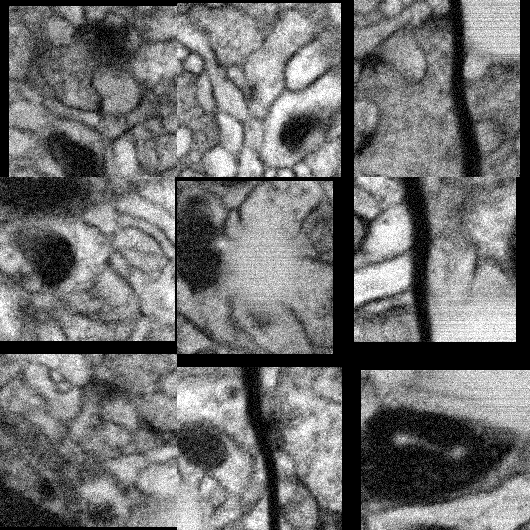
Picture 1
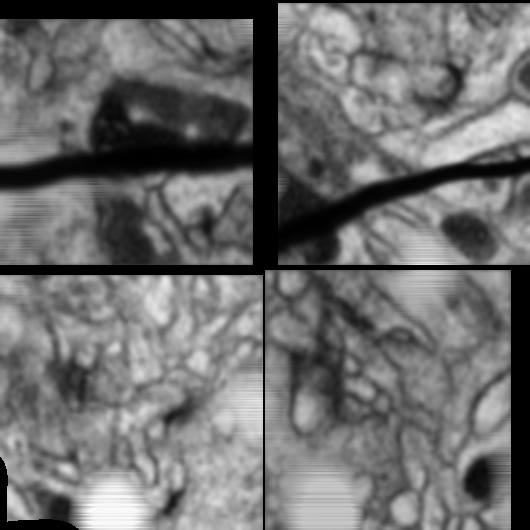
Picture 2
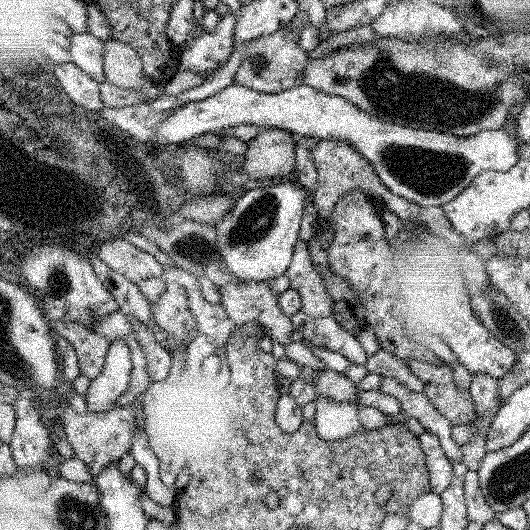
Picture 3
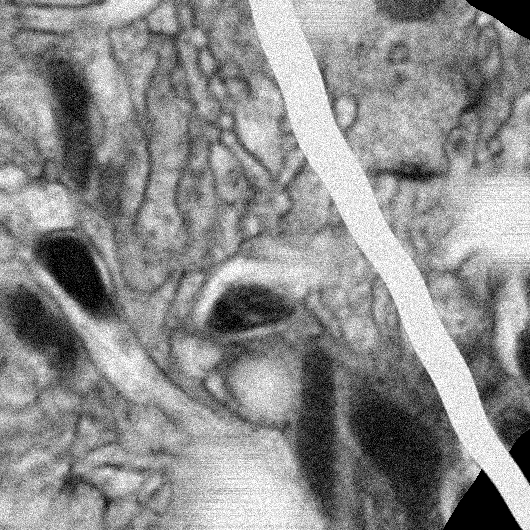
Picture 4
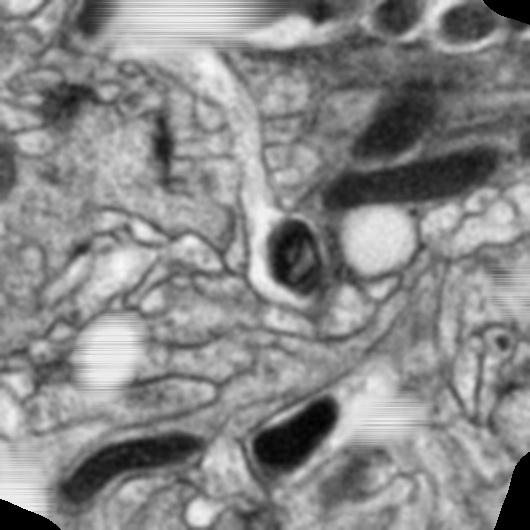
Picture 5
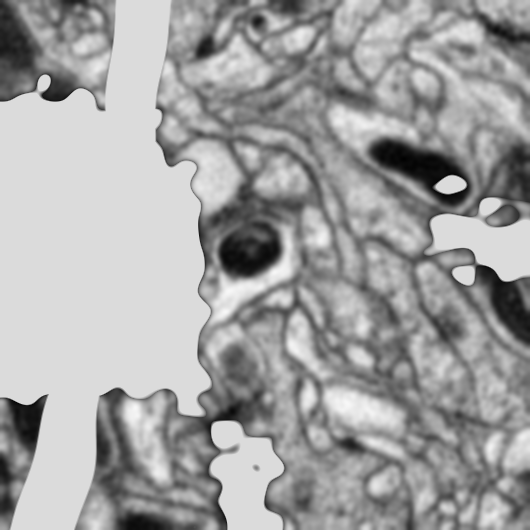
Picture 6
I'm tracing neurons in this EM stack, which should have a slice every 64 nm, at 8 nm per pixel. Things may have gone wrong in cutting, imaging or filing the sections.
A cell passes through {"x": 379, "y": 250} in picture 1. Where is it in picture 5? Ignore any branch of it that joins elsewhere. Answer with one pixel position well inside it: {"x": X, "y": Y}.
{"x": 490, "y": 386}

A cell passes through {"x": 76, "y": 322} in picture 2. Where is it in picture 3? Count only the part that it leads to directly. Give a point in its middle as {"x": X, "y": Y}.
{"x": 140, "y": 381}

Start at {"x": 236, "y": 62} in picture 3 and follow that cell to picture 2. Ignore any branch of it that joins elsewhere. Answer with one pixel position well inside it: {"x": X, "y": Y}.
{"x": 440, "y": 124}

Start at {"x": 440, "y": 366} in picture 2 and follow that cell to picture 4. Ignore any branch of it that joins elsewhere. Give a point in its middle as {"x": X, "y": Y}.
{"x": 164, "y": 46}

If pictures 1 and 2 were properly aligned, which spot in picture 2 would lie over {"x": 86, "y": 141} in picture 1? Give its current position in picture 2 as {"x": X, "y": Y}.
{"x": 60, "y": 491}

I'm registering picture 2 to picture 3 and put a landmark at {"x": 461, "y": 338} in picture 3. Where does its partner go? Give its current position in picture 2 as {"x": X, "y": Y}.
{"x": 438, "y": 323}

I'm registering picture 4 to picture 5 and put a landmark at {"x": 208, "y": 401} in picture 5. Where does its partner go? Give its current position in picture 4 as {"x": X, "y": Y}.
{"x": 121, "y": 201}

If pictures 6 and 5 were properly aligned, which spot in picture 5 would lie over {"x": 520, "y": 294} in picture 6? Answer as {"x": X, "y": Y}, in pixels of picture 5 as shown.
{"x": 145, "y": 467}

